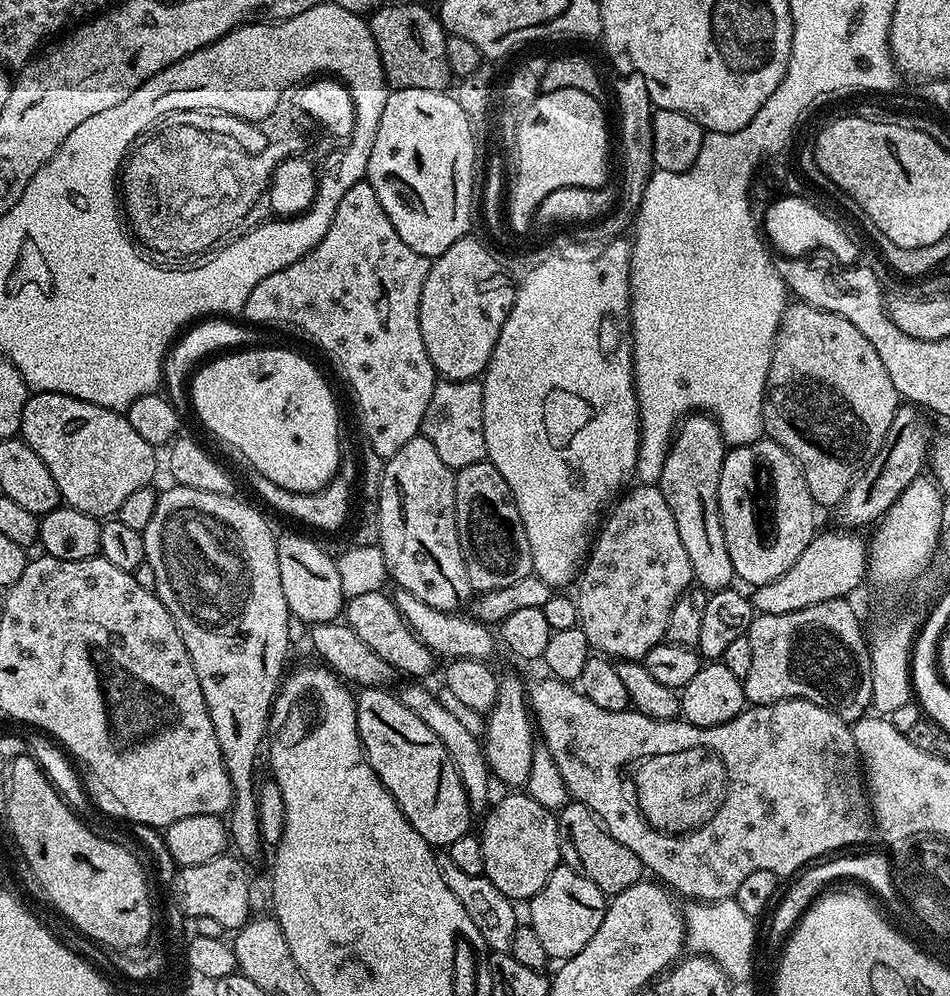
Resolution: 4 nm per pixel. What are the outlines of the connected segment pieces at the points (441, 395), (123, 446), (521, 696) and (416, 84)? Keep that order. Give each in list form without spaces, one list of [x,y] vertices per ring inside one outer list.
[[[441,379],[434,386],[434,394],[430,394],[430,406],[426,406],[420,430],[434,446],[438,458],[450,469],[459,470],[487,460],[483,383],[479,379]]]
[[[32,392],[22,410],[19,435],[30,446],[30,450],[34,450],[34,454],[46,462],[50,478],[54,478],[58,485],[61,501],[67,507],[82,510],[82,514],[97,518],[115,517],[130,494],[153,483],[151,480],[156,472],[157,449],[137,434],[134,426],[130,426],[127,415],[103,408],[94,402],[57,392]]]
[[[504,674],[500,679],[499,696],[487,715],[484,728],[485,756],[491,773],[505,785],[525,785],[532,772],[536,746],[532,744],[534,726],[528,709],[526,684],[514,674]]]
[[[385,2],[367,17],[368,29],[372,32],[374,42],[378,46],[378,54],[382,62],[384,78],[393,89],[409,88],[410,90],[445,91],[453,83],[450,62],[446,60],[446,42],[448,33],[440,24],[440,17],[435,11],[430,12],[420,4],[392,4]]]

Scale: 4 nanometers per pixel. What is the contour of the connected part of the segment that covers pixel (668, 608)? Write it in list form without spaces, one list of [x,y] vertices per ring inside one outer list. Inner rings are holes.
[[[636,486],[633,492],[625,491],[615,501],[614,507],[603,517],[595,533],[588,559],[584,561],[578,576],[579,584],[578,627],[586,634],[589,649],[593,653],[603,654],[616,662],[640,662],[646,654],[650,654],[650,650],[654,650],[654,646],[665,639],[670,614],[681,596],[689,591],[688,587],[693,587],[694,581],[686,546],[682,546],[674,514],[670,514],[670,506],[666,506],[666,498],[659,487]]]

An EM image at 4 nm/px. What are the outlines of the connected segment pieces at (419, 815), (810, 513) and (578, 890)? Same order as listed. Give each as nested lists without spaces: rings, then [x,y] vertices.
[[[360,688],[356,696],[356,717],[358,718],[358,734],[364,747],[364,755],[368,757],[370,766],[378,774],[378,778],[390,790],[392,797],[398,802],[402,814],[433,846],[447,846],[458,838],[469,835],[474,819],[472,808],[468,804],[468,795],[452,765],[452,759],[446,754],[446,746],[438,742],[438,734],[414,714],[414,710],[406,710],[402,706],[399,695],[388,693],[384,688]]]
[[[767,438],[755,440],[753,444],[735,445],[725,455],[722,462],[722,478],[718,478],[718,506],[720,507],[720,517],[722,518],[722,530],[726,538],[726,550],[730,550],[730,562],[736,571],[735,579],[739,583],[741,580],[742,583],[749,584],[749,586],[774,582],[774,578],[782,578],[782,574],[786,574],[786,570],[790,570],[790,566],[794,566],[794,562],[798,562],[798,558],[802,555],[802,550],[806,550],[806,546],[810,546],[810,542],[818,534],[818,527],[816,528],[818,505],[814,502],[814,498],[806,486],[806,478],[798,466],[798,462],[794,462],[792,455],[786,450],[782,450],[782,446],[778,446],[778,442]]]
[[[561,866],[550,874],[546,886],[538,890],[538,894],[527,901],[527,923],[538,934],[546,954],[553,961],[563,962],[569,960],[574,954],[598,934],[598,926],[602,926],[602,918],[607,910],[609,901],[606,894],[590,878],[586,878],[583,872],[575,872],[572,868]]]

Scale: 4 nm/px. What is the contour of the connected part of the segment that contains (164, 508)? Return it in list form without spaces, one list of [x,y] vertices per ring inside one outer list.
[[[171,486],[159,493],[154,506],[153,517],[143,530],[144,545],[146,546],[145,561],[154,569],[156,579],[155,594],[166,606],[166,610],[174,618],[178,634],[190,654],[190,662],[194,662],[194,674],[198,674],[198,682],[202,686],[202,698],[206,698],[206,708],[210,714],[210,720],[214,726],[214,732],[218,738],[218,744],[222,750],[224,765],[228,771],[228,777],[232,783],[232,807],[226,820],[226,827],[231,843],[236,844],[235,851],[245,861],[251,862],[262,849],[260,839],[260,819],[258,818],[258,806],[256,797],[258,795],[257,781],[252,781],[252,775],[256,772],[256,755],[261,755],[262,745],[268,734],[268,719],[272,717],[272,703],[282,687],[285,679],[284,663],[288,660],[288,620],[290,613],[286,606],[286,594],[282,594],[282,578],[278,574],[278,550],[276,549],[277,533],[272,532],[268,520],[252,504],[239,500],[239,495],[226,495],[206,493],[204,490],[188,489],[179,486]]]

